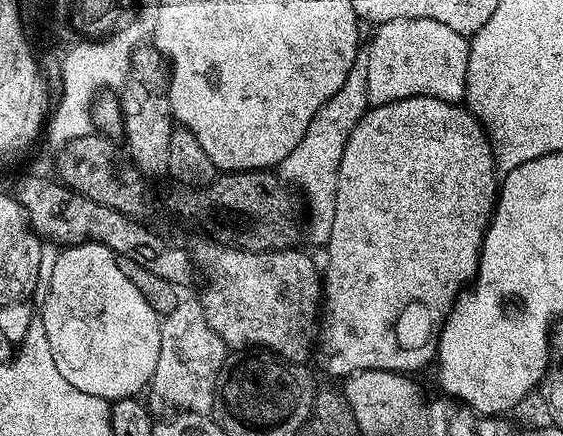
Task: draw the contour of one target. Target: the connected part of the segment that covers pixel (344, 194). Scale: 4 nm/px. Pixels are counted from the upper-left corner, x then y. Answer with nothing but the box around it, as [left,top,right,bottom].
[320,96,500,374]

